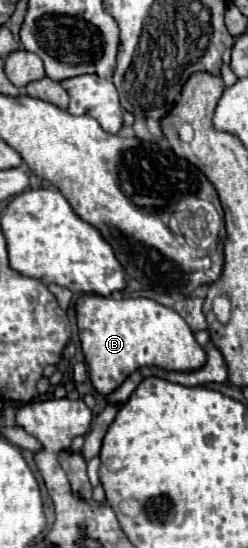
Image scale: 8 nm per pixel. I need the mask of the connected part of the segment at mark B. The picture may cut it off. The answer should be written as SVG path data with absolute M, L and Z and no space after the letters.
M84 294L75 302L76 324L78 324L78 336L80 346L87 366L89 379L96 392L102 396L108 396L112 390L116 390L132 372L136 372L142 366L158 366L164 370L174 372L192 372L204 366L206 352L196 342L192 330L176 314L172 308L166 308L154 300L148 298L104 298L96 294Z

